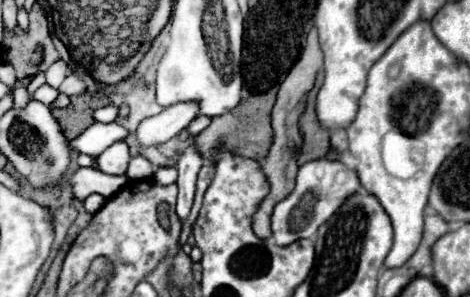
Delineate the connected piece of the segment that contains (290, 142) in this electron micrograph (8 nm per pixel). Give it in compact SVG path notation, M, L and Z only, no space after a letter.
M312 29L308 33L308 39L306 39L306 47L302 51L302 57L298 59L298 63L290 69L288 77L282 81L280 85L280 91L278 91L278 99L276 99L276 105L272 109L272 131L274 131L274 137L272 137L272 147L268 151L268 157L266 161L262 163L262 171L264 171L264 177L268 179L270 183L270 193L262 199L258 211L252 215L252 229L254 229L254 235L260 237L260 239L268 239L270 237L270 215L272 215L272 209L278 201L282 201L294 187L294 177L296 177L296 171L298 171L298 165L296 165L296 153L300 149L300 143L302 143L302 137L300 137L300 131L298 131L298 117L300 113L304 111L304 101L306 101L306 93L314 87L314 79L316 79L316 73L318 69L322 67L322 49L318 45L318 31Z

